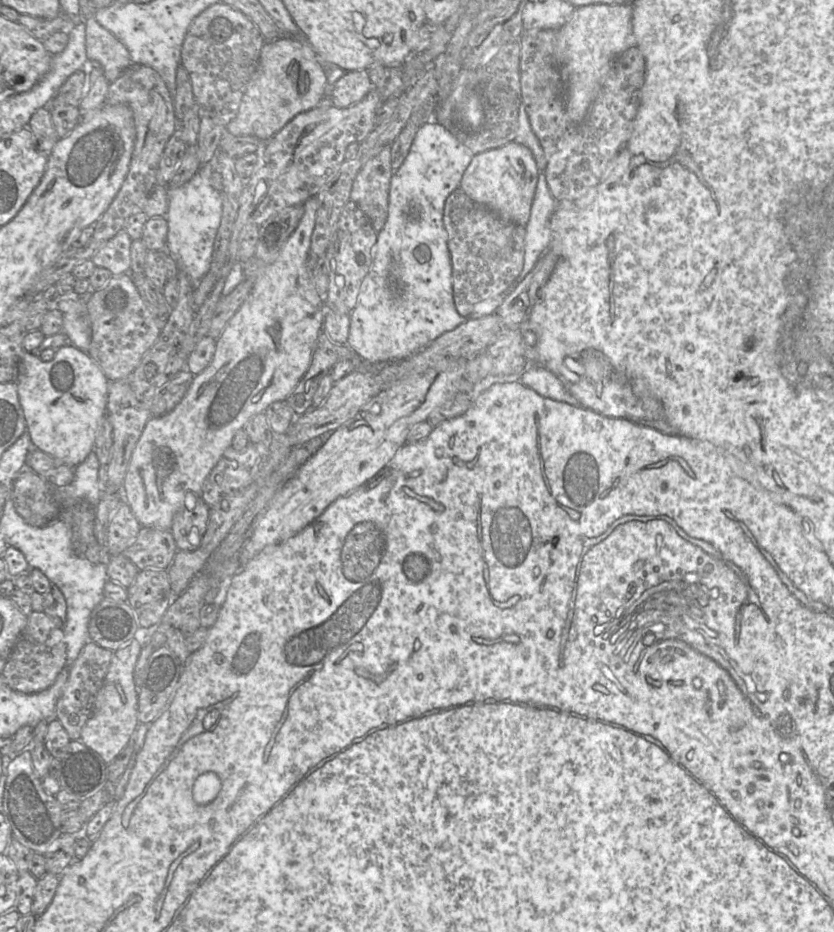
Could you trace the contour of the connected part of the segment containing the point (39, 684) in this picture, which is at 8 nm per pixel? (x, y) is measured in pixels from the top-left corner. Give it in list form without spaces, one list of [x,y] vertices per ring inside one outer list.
[[[32,611],[27,623],[1,673],[7,685],[14,691],[32,694],[50,687],[63,669],[67,648],[63,627],[55,623],[44,611]]]

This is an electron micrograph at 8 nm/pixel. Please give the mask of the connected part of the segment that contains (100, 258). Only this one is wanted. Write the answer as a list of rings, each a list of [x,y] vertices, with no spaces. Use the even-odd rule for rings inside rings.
[[[122,229],[91,258],[96,267],[109,270],[112,276],[129,273],[132,239]]]

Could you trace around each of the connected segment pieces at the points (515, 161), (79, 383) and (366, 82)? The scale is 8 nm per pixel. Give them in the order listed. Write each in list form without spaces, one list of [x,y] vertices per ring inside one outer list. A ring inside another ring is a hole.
[[[514,141],[473,155],[460,180],[459,188],[475,203],[505,222],[526,226],[539,170],[532,152]]]
[[[71,343],[60,347],[55,352],[54,358],[48,362],[24,350],[15,383],[26,422],[26,431],[30,435],[33,448],[68,466],[75,468],[80,465],[93,450],[100,423],[106,416],[110,382],[100,367],[88,353]]]
[[[365,69],[346,72],[332,87],[328,100],[337,108],[347,108],[361,101],[372,89],[372,83]]]

